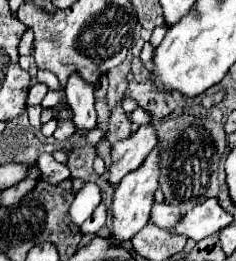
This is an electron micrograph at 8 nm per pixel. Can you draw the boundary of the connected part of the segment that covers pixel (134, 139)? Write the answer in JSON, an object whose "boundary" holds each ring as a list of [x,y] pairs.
{"boundary":[[[149,125],[139,127],[131,137],[117,141],[111,147],[111,167],[109,167],[109,183],[117,185],[127,173],[139,169],[145,157],[153,151],[157,139],[155,131]]]}

